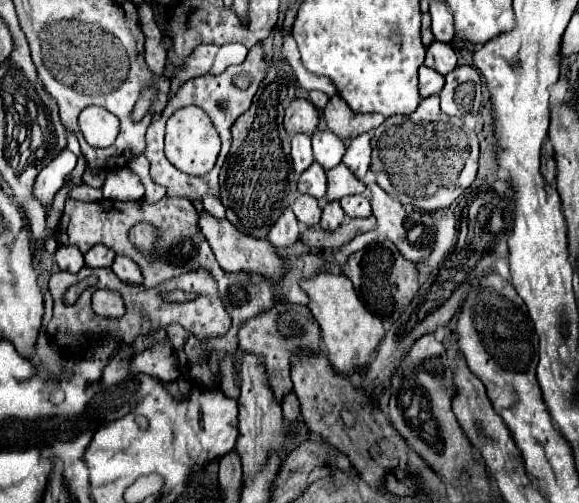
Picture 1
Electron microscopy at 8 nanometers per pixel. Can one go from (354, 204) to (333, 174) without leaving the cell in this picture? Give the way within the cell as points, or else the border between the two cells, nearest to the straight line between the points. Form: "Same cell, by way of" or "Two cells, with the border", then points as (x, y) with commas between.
Two cells, with the border (341, 200), (349, 195), (360, 195), (367, 193)

